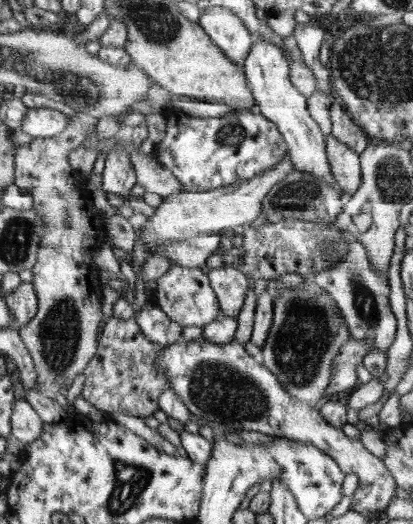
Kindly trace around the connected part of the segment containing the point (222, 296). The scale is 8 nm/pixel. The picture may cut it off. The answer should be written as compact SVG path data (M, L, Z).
M229 265L210 268L207 274L223 313L229 317L239 317L241 309L245 307L245 299L249 295L248 275Z

